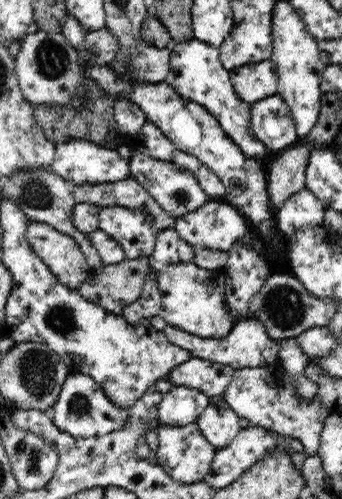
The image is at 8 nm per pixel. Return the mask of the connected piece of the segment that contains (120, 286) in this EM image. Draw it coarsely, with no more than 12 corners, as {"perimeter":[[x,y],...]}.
{"perimeter":[[150,258],[103,265],[77,289],[112,314],[141,297]]}

